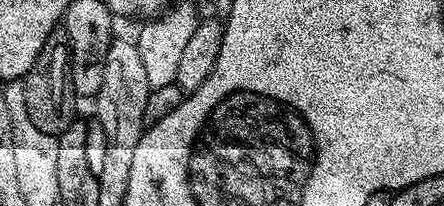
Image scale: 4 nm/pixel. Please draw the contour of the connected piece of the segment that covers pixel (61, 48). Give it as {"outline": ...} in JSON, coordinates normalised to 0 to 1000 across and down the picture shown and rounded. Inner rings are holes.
{"outline":[[[128,136],[108,180],[104,214],[95,214],[95,252],[86,252],[86,291],[77,291],[68,350],[59,350],[50,383],[63,573],[77,602],[77,621],[106,650],[133,660],[173,568],[176,466],[162,437],[160,306],[153,180],[144,141]]]}

